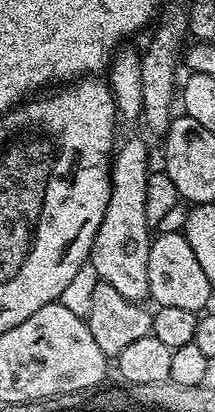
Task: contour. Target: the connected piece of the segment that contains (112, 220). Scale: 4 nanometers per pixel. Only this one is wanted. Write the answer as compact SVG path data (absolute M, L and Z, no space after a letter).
M134 137L123 138L113 152L110 201L89 251L89 262L96 269L99 280L112 285L127 300L136 302L145 302L149 298L149 249L152 244L152 228L146 221L146 181L149 174L145 145Z

